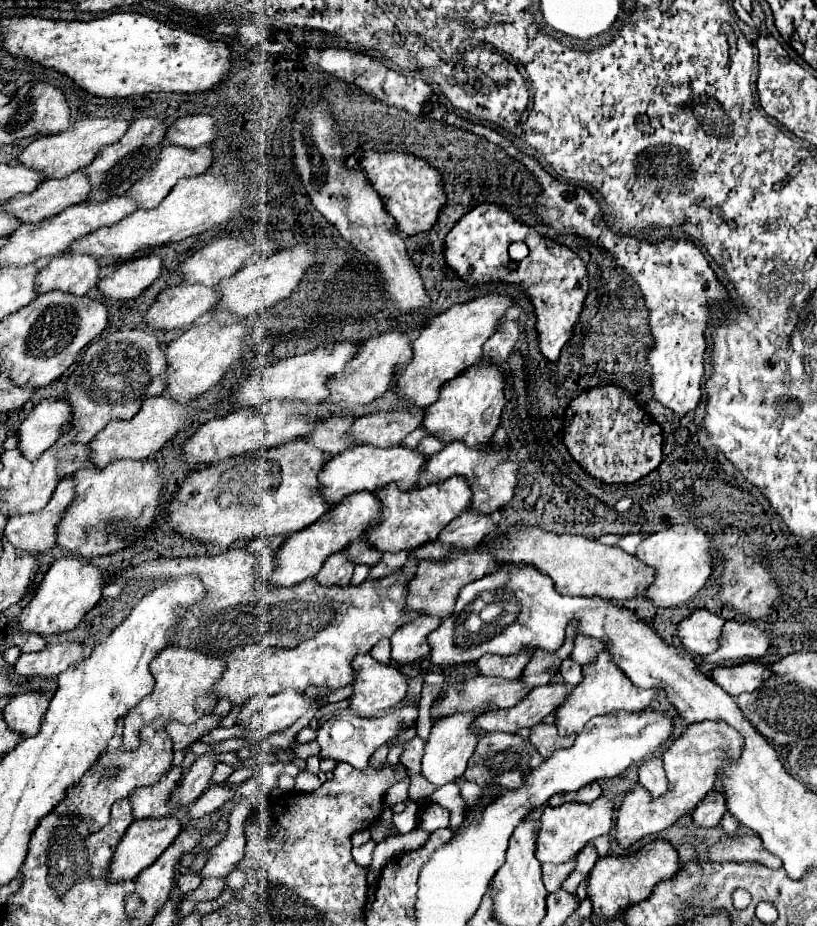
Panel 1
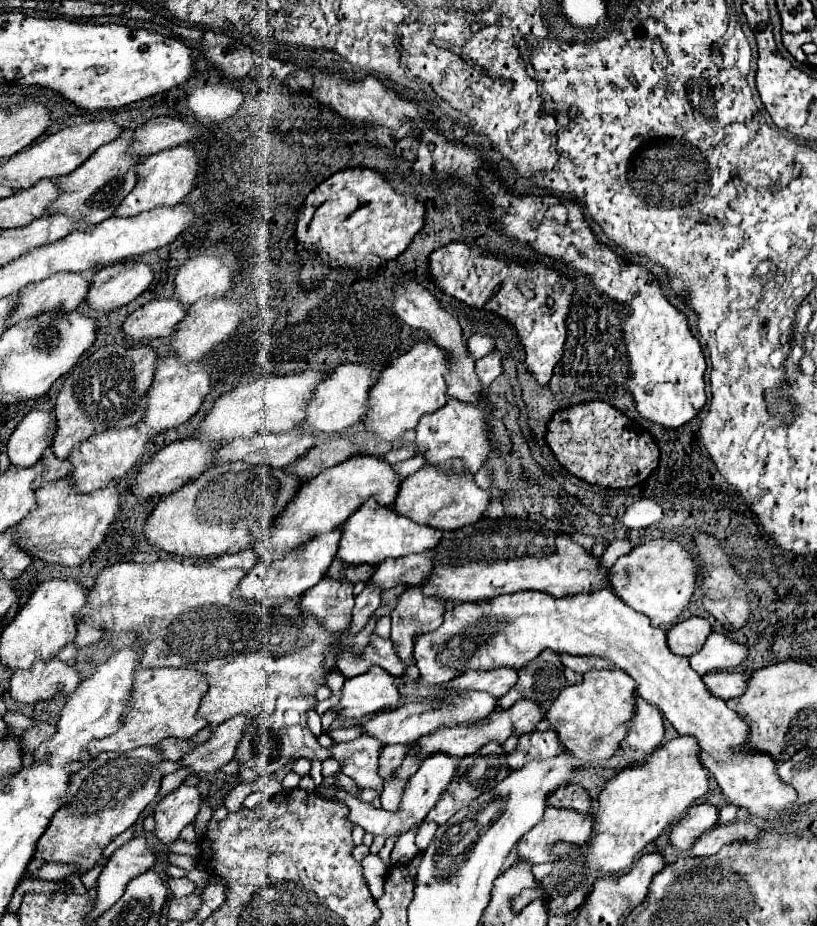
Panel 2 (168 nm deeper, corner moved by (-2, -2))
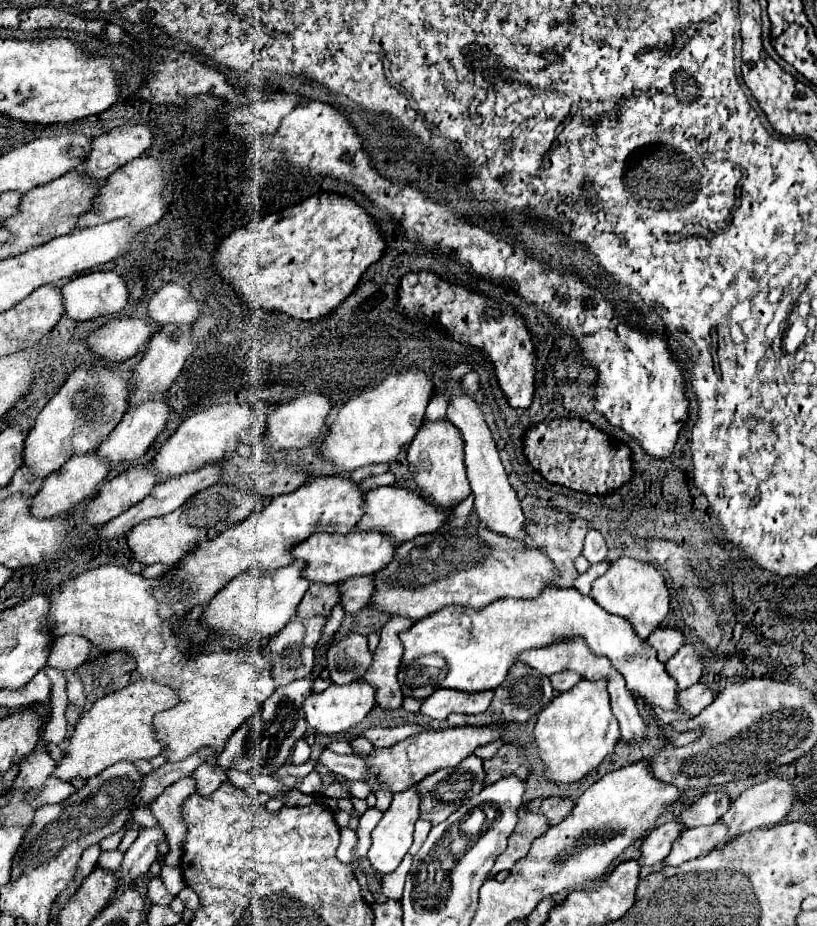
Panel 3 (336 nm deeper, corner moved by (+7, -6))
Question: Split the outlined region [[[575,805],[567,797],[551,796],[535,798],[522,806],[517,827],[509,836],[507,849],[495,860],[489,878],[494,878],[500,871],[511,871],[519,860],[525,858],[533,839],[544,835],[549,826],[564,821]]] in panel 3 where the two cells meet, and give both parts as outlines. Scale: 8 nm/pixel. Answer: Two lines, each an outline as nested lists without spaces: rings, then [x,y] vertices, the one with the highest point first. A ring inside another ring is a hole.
[[[551,796],[545,798],[535,798],[526,803],[526,809],[540,815],[546,815],[551,822],[551,826],[558,825],[573,812],[575,803],[567,797]]]
[[[525,805],[522,806],[517,827],[509,836],[507,849],[501,853],[498,860],[495,860],[489,878],[494,878],[500,871],[511,871],[519,860],[525,858],[533,839],[544,835],[549,826],[551,826],[551,822],[546,815],[533,813],[527,810]]]

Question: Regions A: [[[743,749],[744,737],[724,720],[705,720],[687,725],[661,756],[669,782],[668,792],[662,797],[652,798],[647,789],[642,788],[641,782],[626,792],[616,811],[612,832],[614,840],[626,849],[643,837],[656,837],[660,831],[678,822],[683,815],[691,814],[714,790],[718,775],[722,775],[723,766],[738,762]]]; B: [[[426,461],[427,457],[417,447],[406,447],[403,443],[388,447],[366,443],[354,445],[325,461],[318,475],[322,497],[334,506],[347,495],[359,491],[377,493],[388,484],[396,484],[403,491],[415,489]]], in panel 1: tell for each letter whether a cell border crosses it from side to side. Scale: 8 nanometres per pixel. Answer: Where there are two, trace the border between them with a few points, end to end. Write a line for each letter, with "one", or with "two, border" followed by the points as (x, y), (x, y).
A: one
B: one

